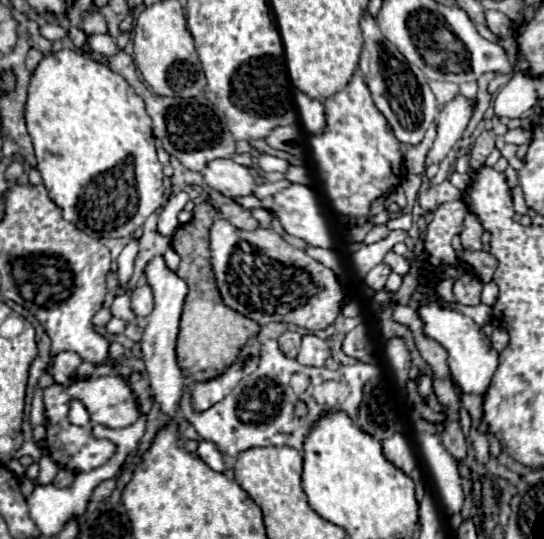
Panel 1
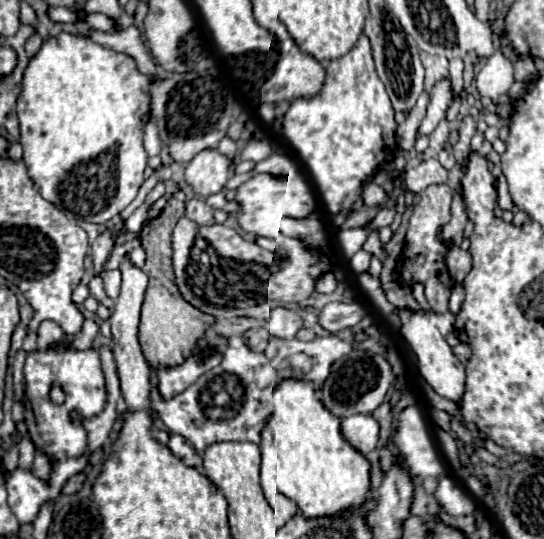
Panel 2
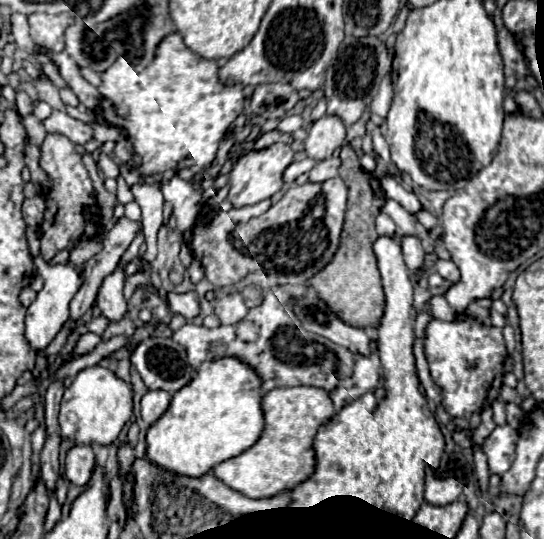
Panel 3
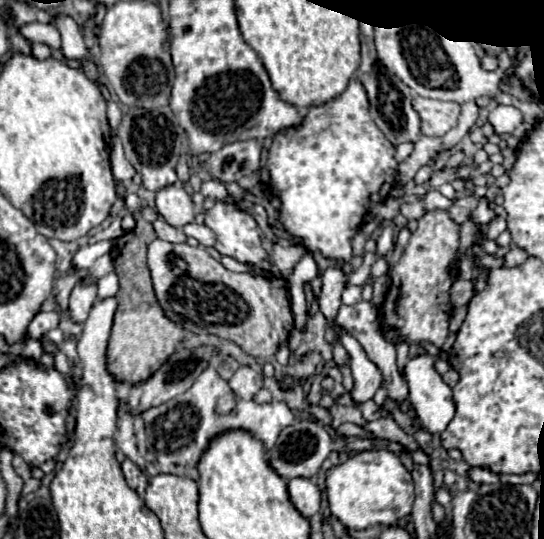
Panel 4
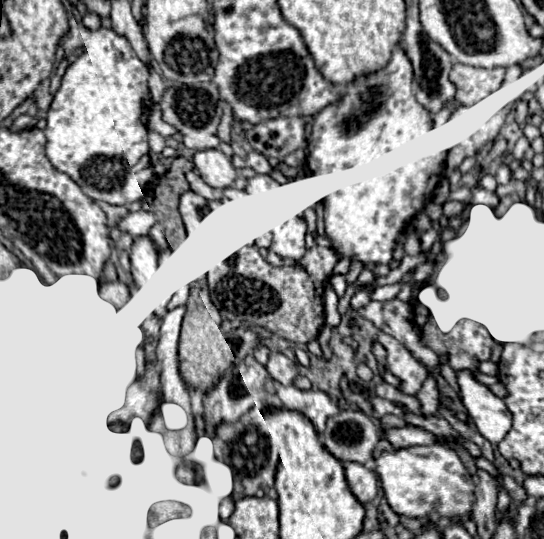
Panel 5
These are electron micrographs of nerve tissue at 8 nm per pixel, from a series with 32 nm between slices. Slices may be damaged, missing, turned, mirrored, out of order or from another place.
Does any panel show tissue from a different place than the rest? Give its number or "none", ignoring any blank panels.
none

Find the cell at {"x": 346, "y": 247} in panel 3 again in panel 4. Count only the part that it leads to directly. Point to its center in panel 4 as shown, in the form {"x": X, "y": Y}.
{"x": 142, "y": 341}

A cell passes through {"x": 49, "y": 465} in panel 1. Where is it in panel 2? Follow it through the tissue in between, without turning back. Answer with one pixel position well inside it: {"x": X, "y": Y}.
{"x": 27, "y": 450}

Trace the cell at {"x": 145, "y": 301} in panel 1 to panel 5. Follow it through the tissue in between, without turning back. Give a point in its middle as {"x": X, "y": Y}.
{"x": 144, "y": 264}

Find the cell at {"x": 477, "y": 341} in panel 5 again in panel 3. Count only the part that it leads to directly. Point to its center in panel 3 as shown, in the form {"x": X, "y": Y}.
{"x": 71, "y": 201}

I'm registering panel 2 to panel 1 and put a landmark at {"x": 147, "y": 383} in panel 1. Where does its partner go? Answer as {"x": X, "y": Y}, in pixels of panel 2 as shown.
{"x": 115, "y": 368}

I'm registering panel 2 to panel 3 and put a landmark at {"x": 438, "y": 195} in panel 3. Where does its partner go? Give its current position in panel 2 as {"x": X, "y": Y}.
{"x": 91, "y": 226}

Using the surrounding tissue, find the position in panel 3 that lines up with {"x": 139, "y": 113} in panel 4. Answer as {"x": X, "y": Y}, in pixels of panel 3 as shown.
{"x": 368, "y": 44}

